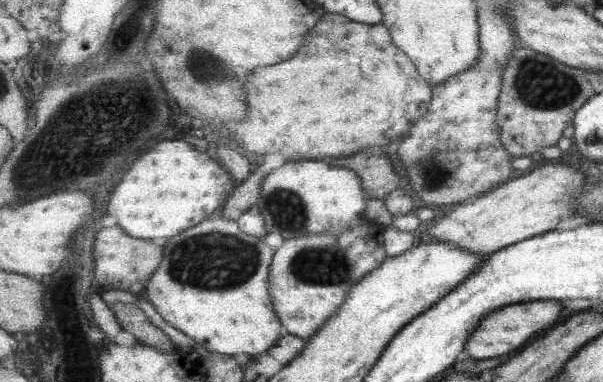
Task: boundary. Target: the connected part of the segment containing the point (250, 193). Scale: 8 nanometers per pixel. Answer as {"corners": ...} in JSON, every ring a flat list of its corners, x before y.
{"corners":[[254,171,239,187,231,193,233,197,229,197,227,202,220,210,220,215,227,219,238,219,253,206,257,205,260,200,261,186,264,177,268,173,263,171]]}

